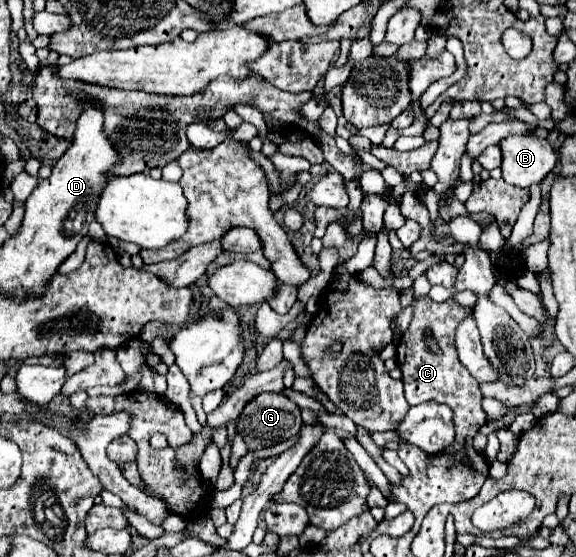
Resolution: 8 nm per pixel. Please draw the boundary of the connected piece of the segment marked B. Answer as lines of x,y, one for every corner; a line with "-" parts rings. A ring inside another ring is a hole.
511,135
505,137
499,143
501,151
503,151
503,179
515,187
525,187
529,189
533,183
541,183
557,165
557,151
553,149
553,145
547,139
537,139
537,137
527,137
527,135

